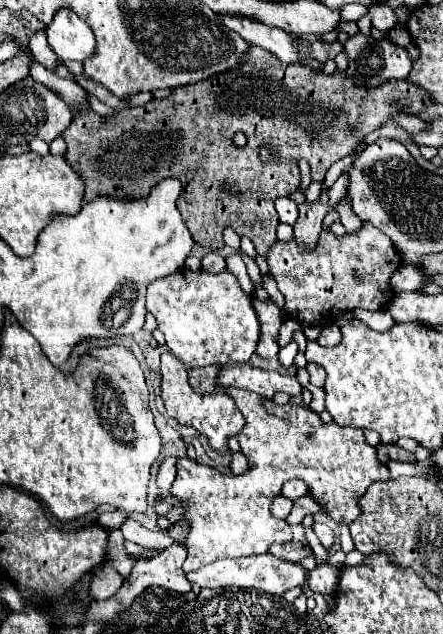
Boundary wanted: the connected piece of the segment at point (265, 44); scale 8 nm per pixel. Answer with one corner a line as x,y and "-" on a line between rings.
222,16
222,22
238,32
246,42
256,44
268,52
272,52
278,60
282,60
284,64
298,64
300,62
300,54
298,54
298,44
292,38
292,34
274,28
274,26
266,26
258,20
246,20
244,16

